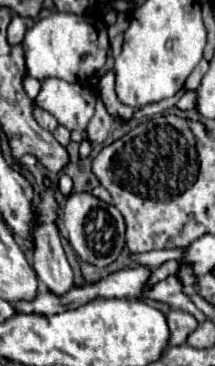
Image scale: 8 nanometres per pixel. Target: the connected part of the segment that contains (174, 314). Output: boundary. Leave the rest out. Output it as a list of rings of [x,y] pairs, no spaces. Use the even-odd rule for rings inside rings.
[[[171,309],[165,317],[169,321],[169,331],[171,331],[169,345],[181,345],[181,343],[185,343],[187,335],[199,325],[193,315],[189,315],[185,311],[179,311],[179,309]]]

